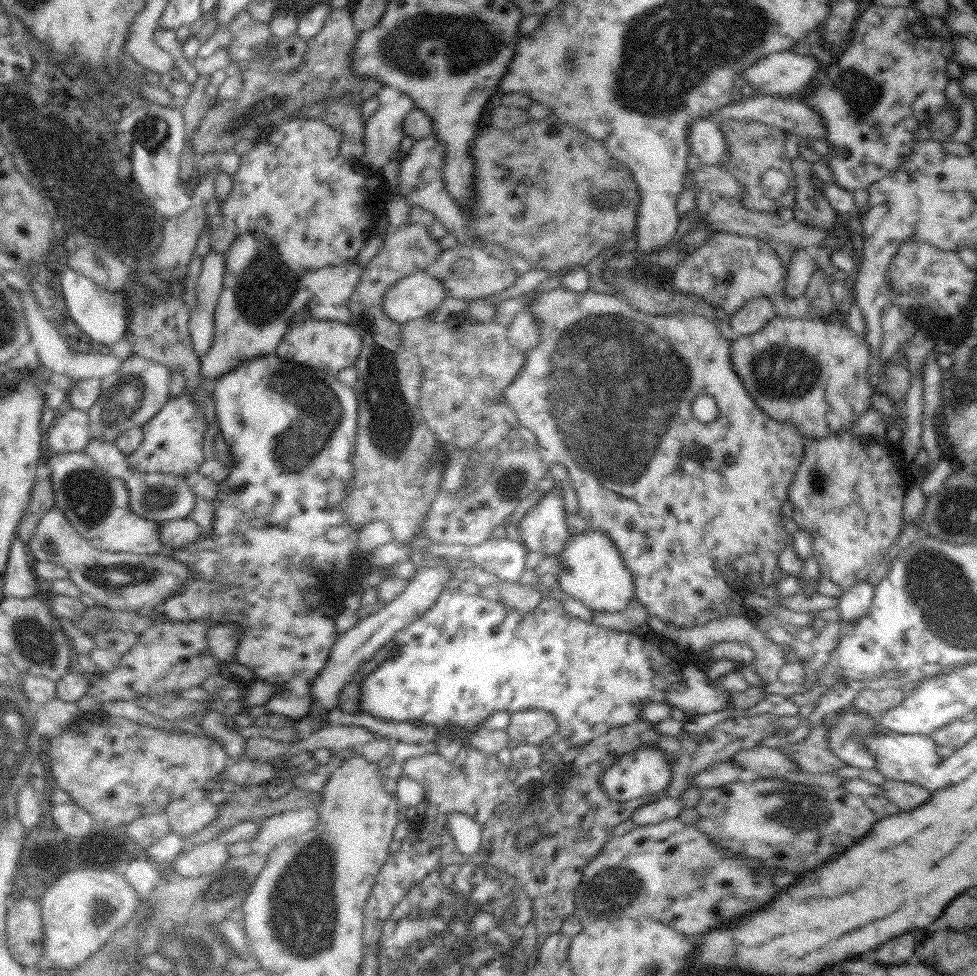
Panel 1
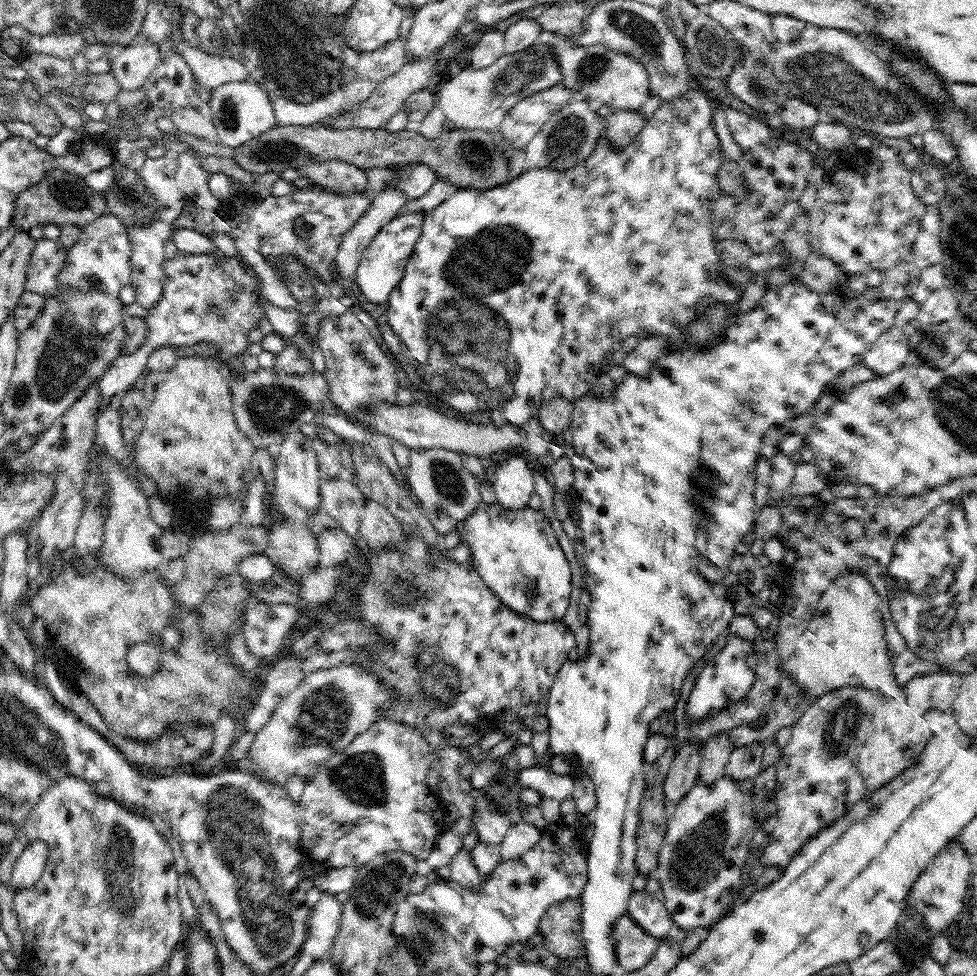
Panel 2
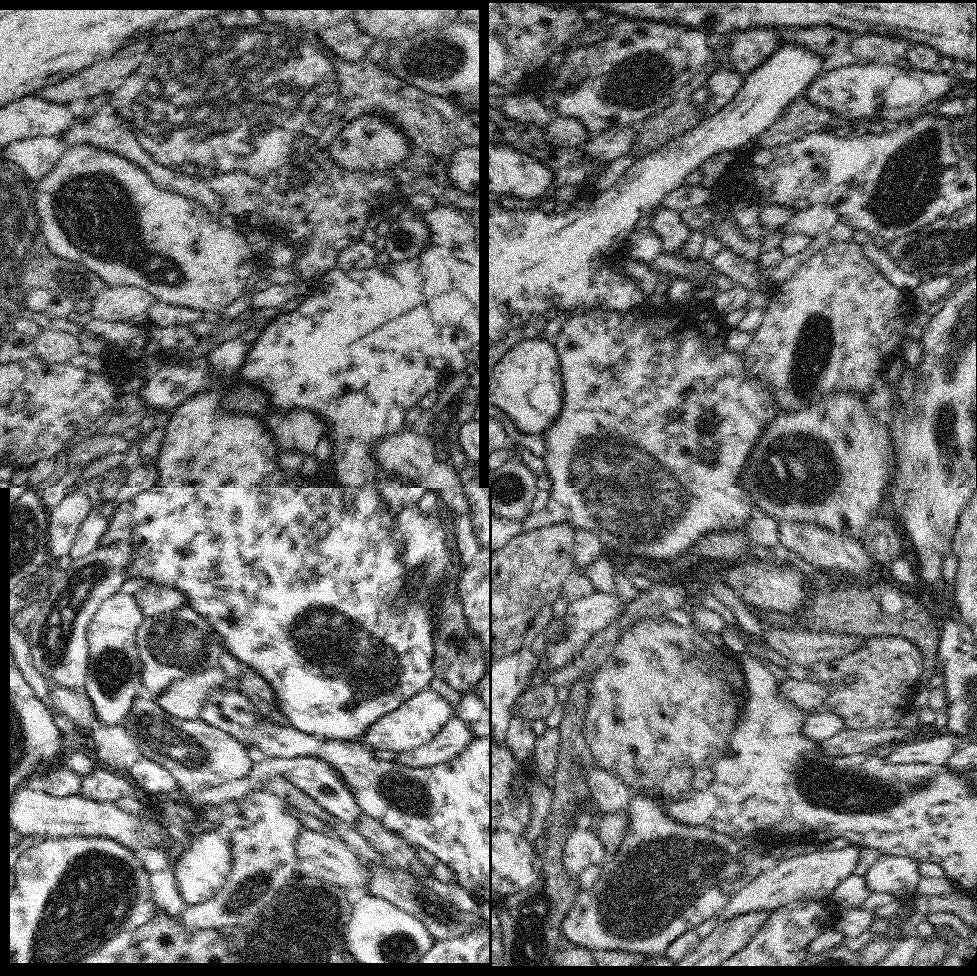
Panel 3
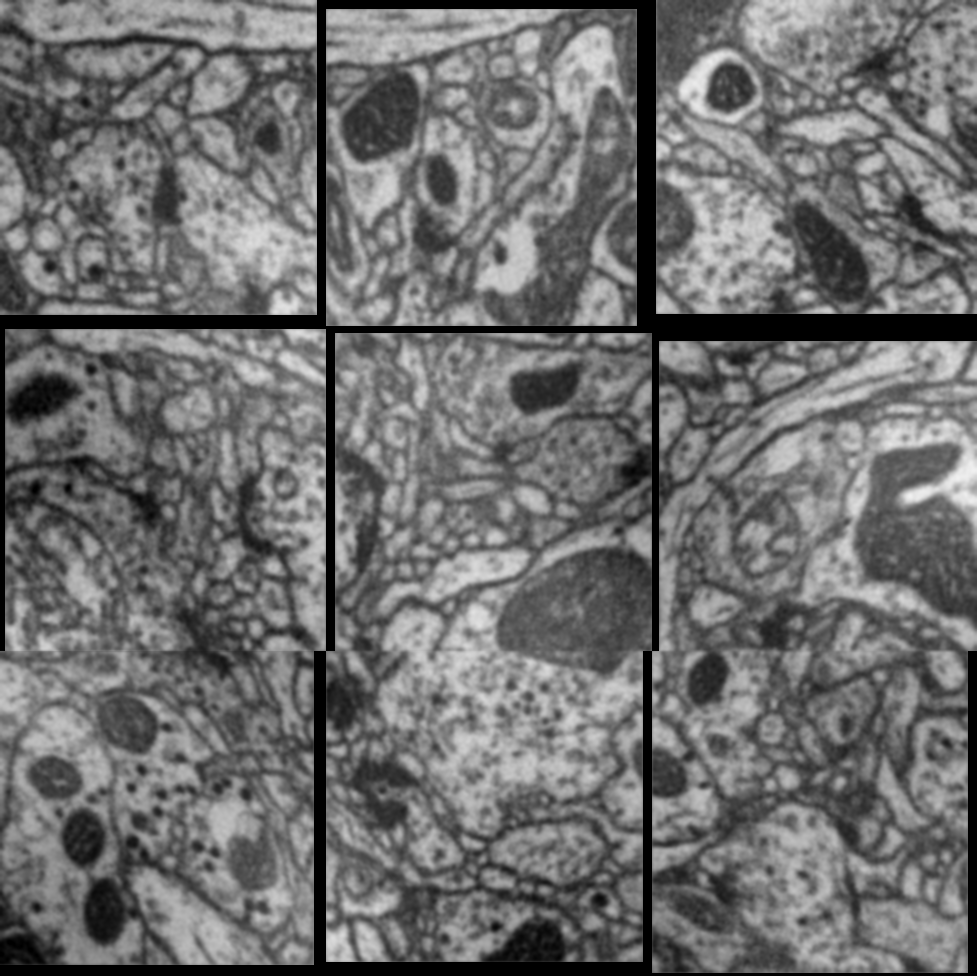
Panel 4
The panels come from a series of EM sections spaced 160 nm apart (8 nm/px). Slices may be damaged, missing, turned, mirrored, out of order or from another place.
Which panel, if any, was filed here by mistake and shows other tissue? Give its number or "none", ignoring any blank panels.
none

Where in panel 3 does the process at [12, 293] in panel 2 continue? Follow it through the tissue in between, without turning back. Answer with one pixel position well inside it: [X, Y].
[729, 938]

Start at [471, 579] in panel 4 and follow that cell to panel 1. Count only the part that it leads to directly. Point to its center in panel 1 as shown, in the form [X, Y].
[544, 529]

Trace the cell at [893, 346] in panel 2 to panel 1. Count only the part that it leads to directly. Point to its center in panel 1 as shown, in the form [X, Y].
[277, 829]

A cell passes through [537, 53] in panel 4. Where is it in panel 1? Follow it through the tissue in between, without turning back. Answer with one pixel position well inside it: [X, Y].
[55, 355]

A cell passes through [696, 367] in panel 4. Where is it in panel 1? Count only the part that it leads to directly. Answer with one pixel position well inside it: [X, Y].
[332, 286]

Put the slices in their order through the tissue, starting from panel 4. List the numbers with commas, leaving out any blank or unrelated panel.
4, 1, 3, 2

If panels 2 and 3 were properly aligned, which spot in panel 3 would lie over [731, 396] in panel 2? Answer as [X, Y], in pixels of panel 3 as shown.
[259, 357]

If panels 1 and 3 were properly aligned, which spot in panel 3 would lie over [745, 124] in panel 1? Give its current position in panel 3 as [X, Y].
[893, 721]

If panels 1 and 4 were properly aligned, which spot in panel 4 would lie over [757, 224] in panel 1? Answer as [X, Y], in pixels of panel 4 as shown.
[776, 671]

